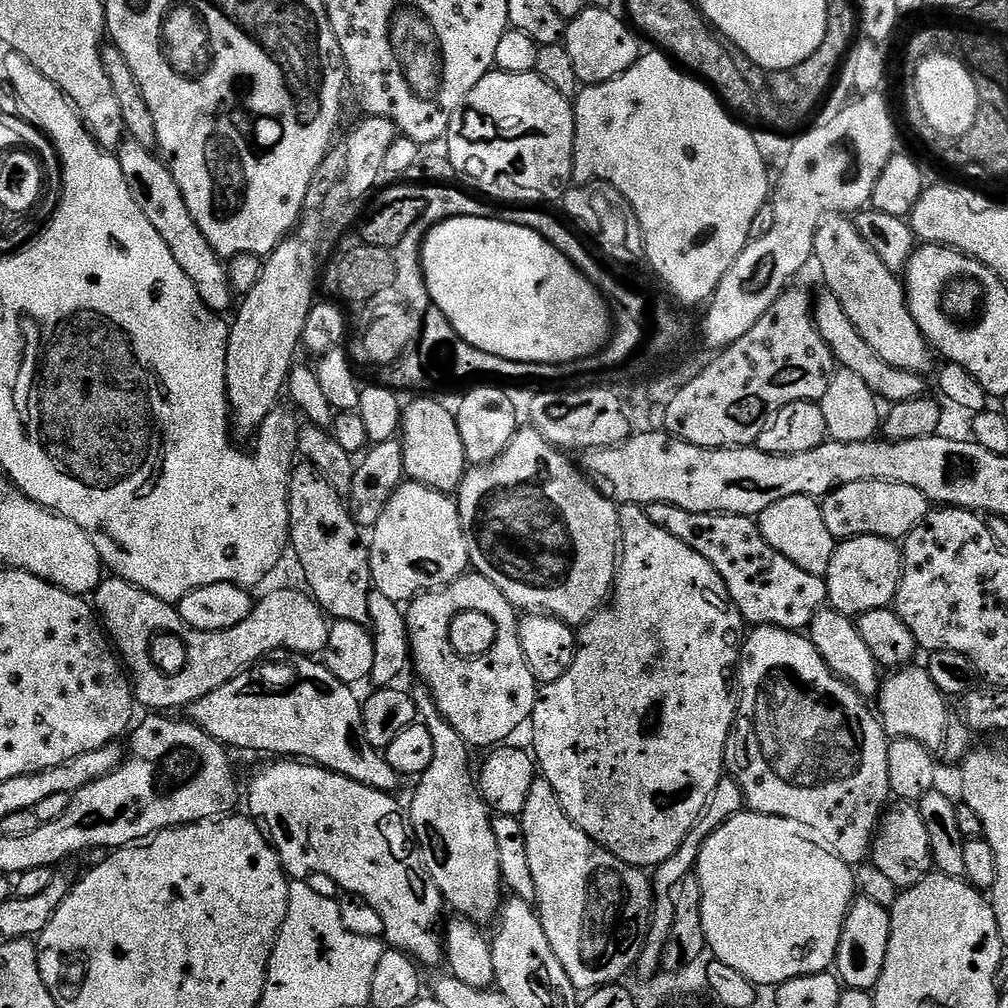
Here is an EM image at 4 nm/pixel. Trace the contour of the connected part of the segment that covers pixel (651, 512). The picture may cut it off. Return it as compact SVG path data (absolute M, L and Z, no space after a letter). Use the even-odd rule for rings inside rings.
M649 504L646 511L654 526L662 526L662 530L674 534L674 538L682 538L686 546L698 550L698 554L722 574L734 606L749 625L769 624L803 633L812 623L814 614L828 604L827 579L806 574L806 570L794 566L790 558L778 554L778 550L762 538L760 525L753 517L725 512L691 512L669 504Z

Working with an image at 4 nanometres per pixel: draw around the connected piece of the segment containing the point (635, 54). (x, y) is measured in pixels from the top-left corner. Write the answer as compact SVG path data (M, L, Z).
M589 6L585 12L567 21L562 43L574 62L574 74L578 74L581 85L601 84L618 78L630 70L642 55L642 47L636 41L637 33L627 19L619 20L614 13L606 8Z

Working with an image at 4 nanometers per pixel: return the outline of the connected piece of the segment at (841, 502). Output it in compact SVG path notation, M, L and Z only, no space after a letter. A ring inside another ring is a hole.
M867 480L832 489L823 497L820 509L822 518L826 518L826 527L837 542L859 536L877 536L900 542L928 517L930 502L926 494L922 494L922 490L914 490L914 486Z

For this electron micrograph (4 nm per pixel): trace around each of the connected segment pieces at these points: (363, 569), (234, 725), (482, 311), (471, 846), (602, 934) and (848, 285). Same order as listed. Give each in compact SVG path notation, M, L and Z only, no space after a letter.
M301 463L301 468L292 468L290 479L288 481L288 513L290 514L290 522L288 523L288 534L290 537L291 551L296 551L296 560L300 563L300 568L304 571L304 580L307 591L310 593L313 600L320 605L325 614L331 617L332 620L345 620L346 622L358 622L359 624L367 625L369 623L368 615L370 614L370 592L373 591L372 575L370 574L370 562L368 561L368 544L362 537L362 530L357 524L352 521L352 513L349 505L346 503L345 497L341 493L334 491L330 486L330 482L326 482L324 477L312 467L311 464Z
M287 650L272 653L267 662L235 676L226 686L218 686L210 694L198 698L186 709L187 719L197 724L210 738L229 749L241 748L244 752L273 752L276 758L299 758L304 762L319 764L332 772L342 774L354 782L362 782L379 792L395 793L402 778L384 761L383 755L366 742L366 730L362 722L361 697L356 697L351 687L344 684L319 659L309 658Z
M455 216L436 224L428 231L428 237L424 240L424 246L420 249L420 264L424 267L424 281L428 287L428 298L434 307L454 326L454 330L470 346L482 350L486 354L498 354L498 358L506 358L523 364L569 364L575 360L586 360L595 356L609 343L614 332L614 316L608 313L609 301L601 296L598 289L581 274L579 268L560 253L554 245L546 242L542 234L530 230L526 226L511 224L509 220L491 220L490 218L474 218L473 216Z
M416 686L411 693L416 715L430 730L434 741L434 758L418 778L420 785L412 796L412 808L410 804L410 832L415 847L420 850L420 861L428 876L440 887L445 905L471 924L491 925L502 907L498 842L494 839L490 809L474 783L474 768L468 765L470 746L440 716L427 688Z
M542 778L536 779L534 784L530 786L530 794L526 797L526 806L519 817L522 822L522 834L526 834L526 858L530 858L530 871L534 874L534 886L536 887L534 904L538 909L542 930L546 930L546 938L550 942L550 950L554 950L558 962L562 962L562 970L566 970L570 982L577 990L595 990L597 988L605 988L608 984L623 981L625 979L623 976L631 968L633 971L639 965L640 955L648 941L648 932L652 928L654 901L649 873L622 862L614 854L610 854L605 848L594 843L585 832L578 830L578 826L574 826L574 822L570 822L570 818L562 810L562 806L558 802L558 794L554 794L554 786L550 786L550 782L546 782Z
M837 214L825 218L816 232L815 263L820 263L820 272L824 275L827 291L833 292L842 302L850 322L858 326L858 334L866 338L868 345L890 366L898 366L898 370L910 370L914 374L924 376L932 368L933 349L925 340L922 330L918 330L918 322L914 322L914 314L908 309L908 294L904 290L901 277L888 269L886 262L870 250L870 246L856 229L855 223L847 215Z

